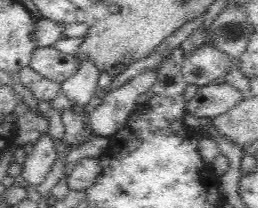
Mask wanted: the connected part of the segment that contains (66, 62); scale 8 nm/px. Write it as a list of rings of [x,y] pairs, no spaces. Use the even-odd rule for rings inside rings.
[[[38,47],[29,64],[44,78],[62,84],[78,72],[79,60],[75,55],[66,54],[54,47]]]

